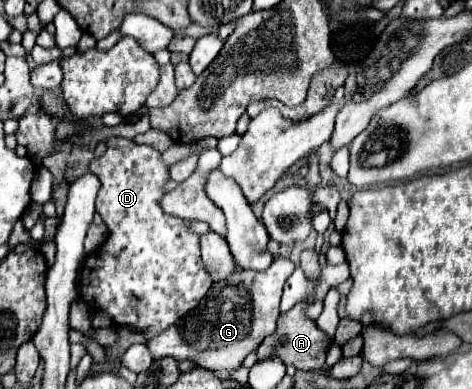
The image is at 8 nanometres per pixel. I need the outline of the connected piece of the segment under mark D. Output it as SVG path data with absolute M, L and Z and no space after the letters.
M110 138L106 152L100 158L94 158L88 168L102 184L96 198L96 212L108 226L108 238L98 252L86 258L80 274L80 294L90 306L106 310L116 324L142 332L146 338L150 338L198 306L212 286L212 280L200 260L200 234L190 228L190 220L174 218L162 212L162 186L170 174L162 164L158 150L138 146L128 138Z

